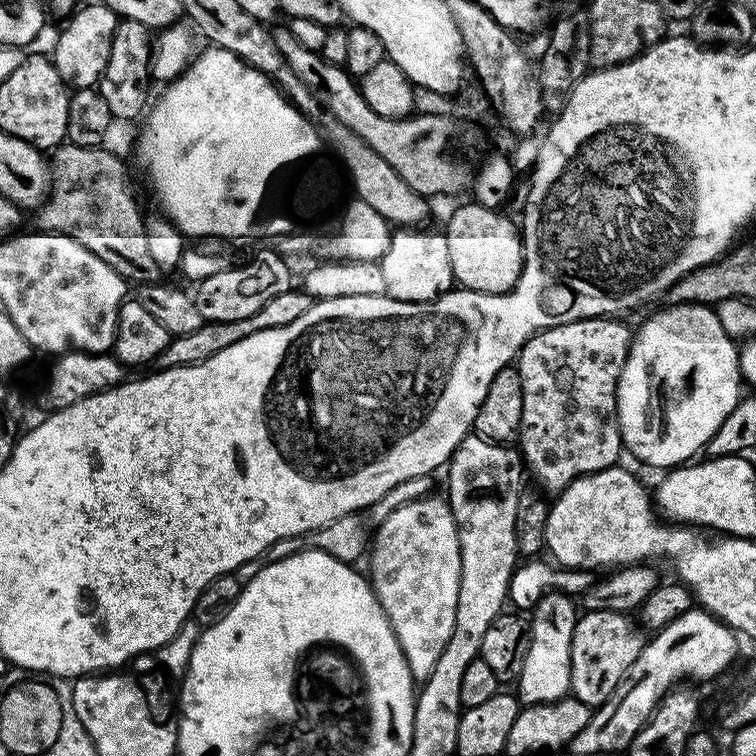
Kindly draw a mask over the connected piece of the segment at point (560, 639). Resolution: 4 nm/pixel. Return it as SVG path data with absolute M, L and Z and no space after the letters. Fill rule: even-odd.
M555 590L543 593L531 609L528 649L514 681L514 692L521 705L553 704L555 700L563 700L569 695L570 642L577 617L577 613L572 612L572 604L574 608L571 595Z

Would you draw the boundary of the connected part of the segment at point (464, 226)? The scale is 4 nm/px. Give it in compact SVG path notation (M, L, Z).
M479 202L464 204L448 220L448 232L443 233L448 247L448 262L452 267L452 279L461 289L470 292L489 292L502 294L511 292L518 282L520 271L524 265L524 246L521 233L504 216L498 216L491 207Z

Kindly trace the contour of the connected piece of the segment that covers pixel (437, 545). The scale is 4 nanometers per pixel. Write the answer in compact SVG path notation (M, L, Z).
M421 498L394 510L387 518L379 521L376 532L376 541L370 544L370 556L372 552L372 576L370 575L370 587L376 594L376 599L380 602L380 607L384 609L385 616L388 617L389 624L392 625L392 632L396 636L396 641L400 643L401 650L408 660L408 669L412 671L413 677L417 681L423 682L434 670L438 658L442 656L442 650L446 648L446 642L450 640L450 634L454 630L454 618L458 608L458 586L460 585L460 547L456 537L456 523L452 520L452 510L443 499L432 500L433 498Z

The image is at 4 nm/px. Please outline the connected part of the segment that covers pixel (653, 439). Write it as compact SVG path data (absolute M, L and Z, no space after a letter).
M689 303L665 309L665 312L653 311L648 320L635 329L632 348L616 387L616 423L620 426L620 439L627 451L629 448L642 463L652 468L671 470L691 461L691 456L699 448L701 451L718 426L726 422L742 399L742 381L737 345L722 328L722 322L711 307Z

